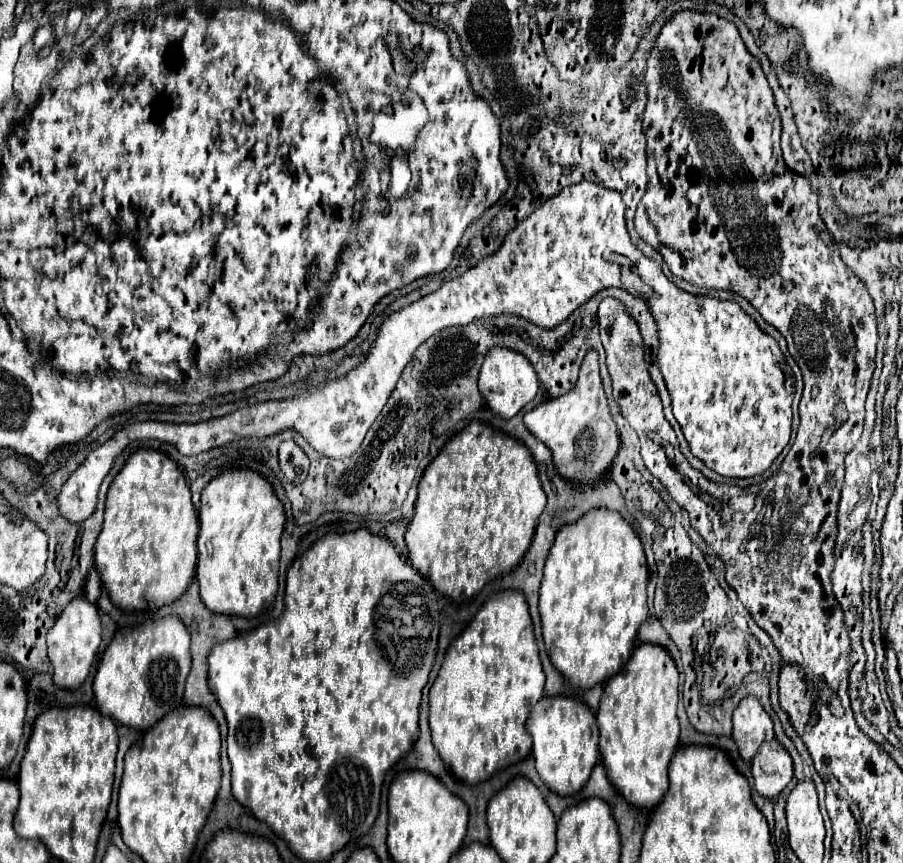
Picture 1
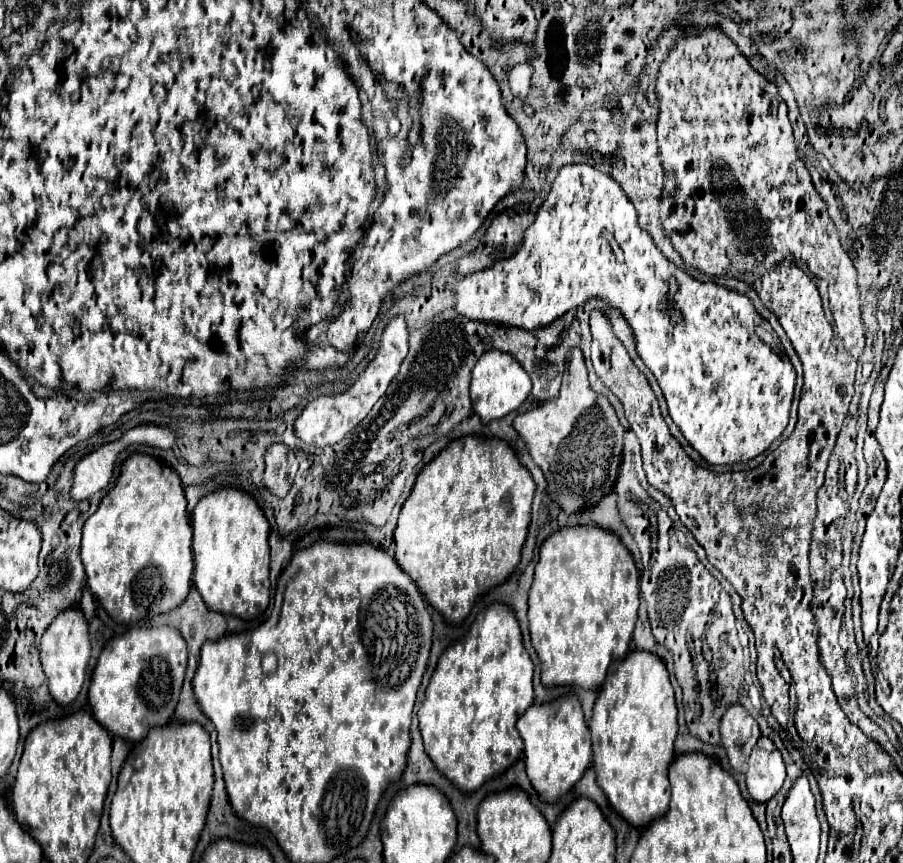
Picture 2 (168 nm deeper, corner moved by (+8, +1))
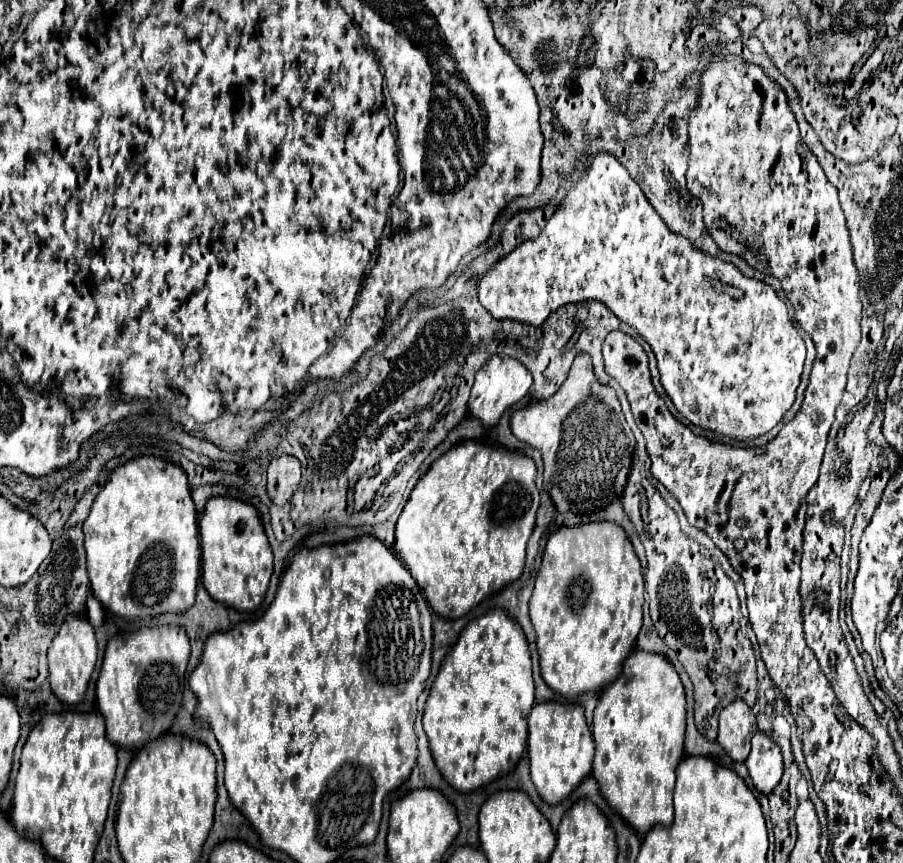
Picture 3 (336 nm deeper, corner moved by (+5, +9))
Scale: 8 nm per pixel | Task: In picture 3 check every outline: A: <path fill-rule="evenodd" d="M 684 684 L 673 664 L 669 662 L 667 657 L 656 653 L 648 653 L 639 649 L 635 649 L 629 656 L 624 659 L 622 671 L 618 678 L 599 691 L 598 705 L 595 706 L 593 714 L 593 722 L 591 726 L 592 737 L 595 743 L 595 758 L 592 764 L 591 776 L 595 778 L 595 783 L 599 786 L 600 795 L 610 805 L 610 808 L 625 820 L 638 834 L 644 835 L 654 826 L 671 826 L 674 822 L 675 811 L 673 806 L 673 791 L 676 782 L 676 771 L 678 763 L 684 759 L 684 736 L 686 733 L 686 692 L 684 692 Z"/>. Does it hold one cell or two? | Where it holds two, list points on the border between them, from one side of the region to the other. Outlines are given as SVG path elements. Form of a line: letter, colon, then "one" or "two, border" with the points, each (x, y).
A: one

